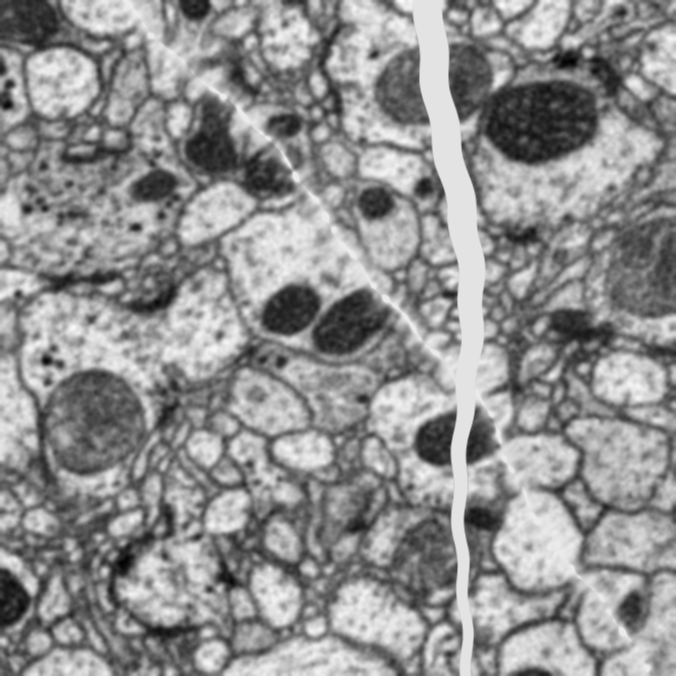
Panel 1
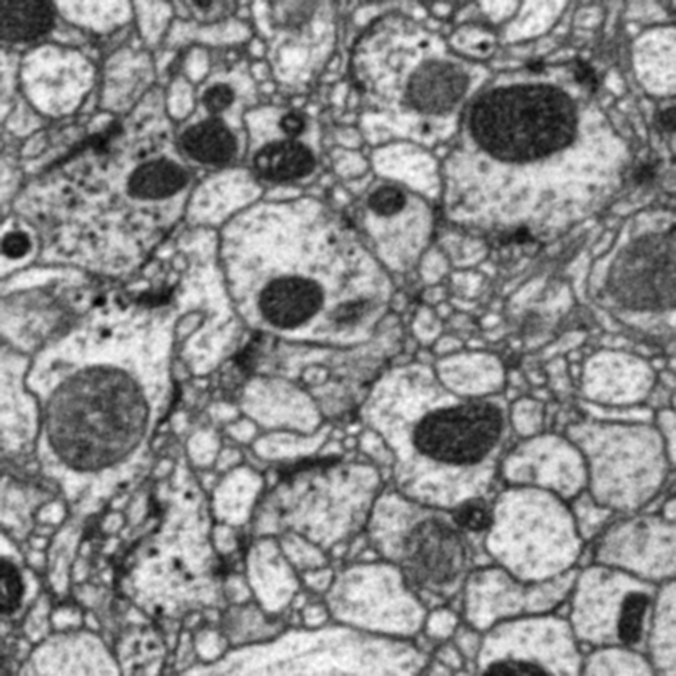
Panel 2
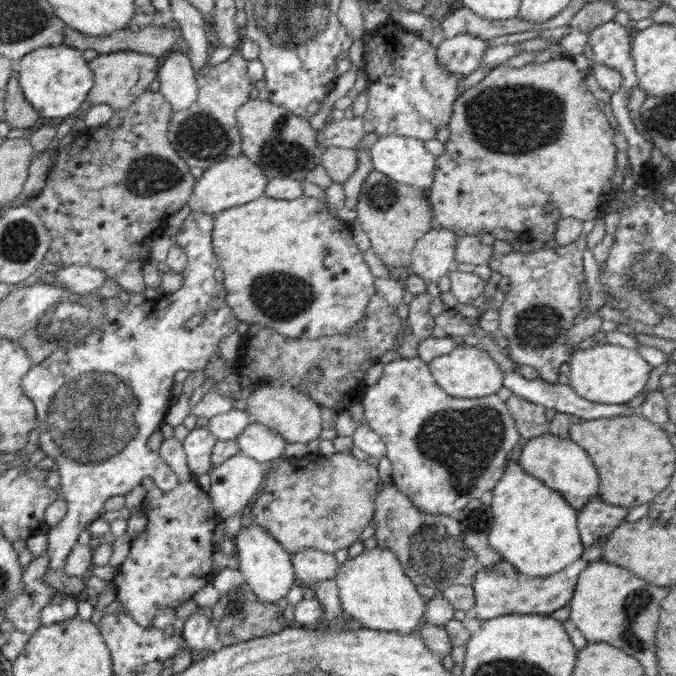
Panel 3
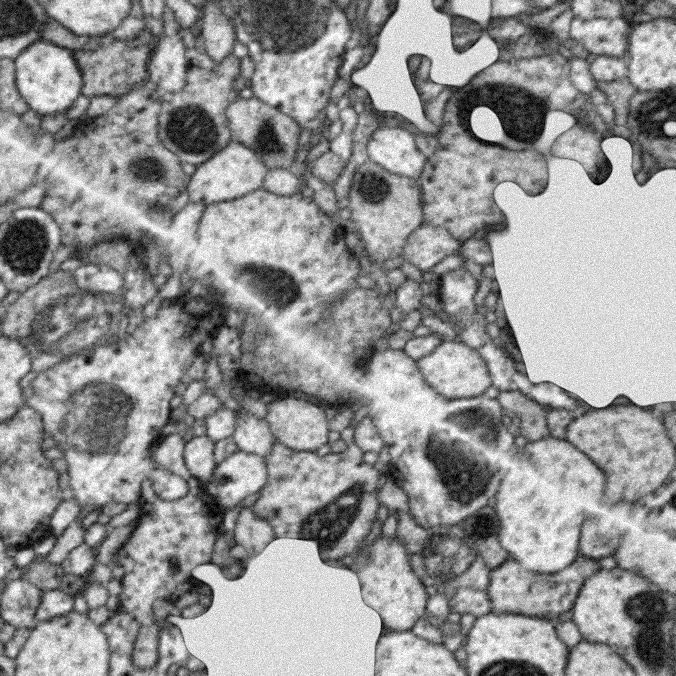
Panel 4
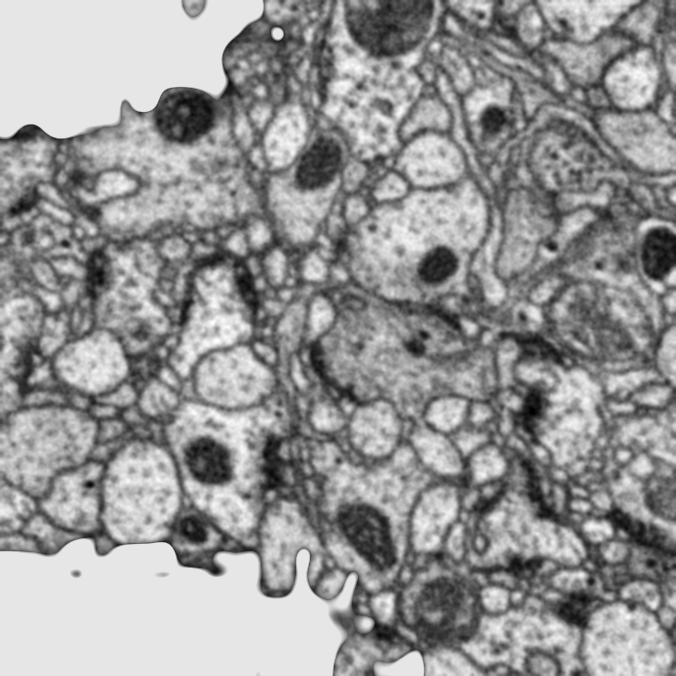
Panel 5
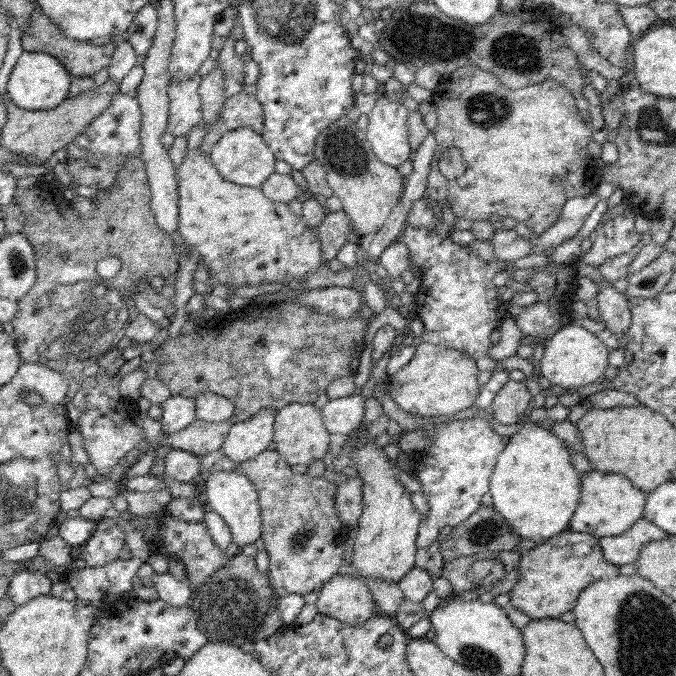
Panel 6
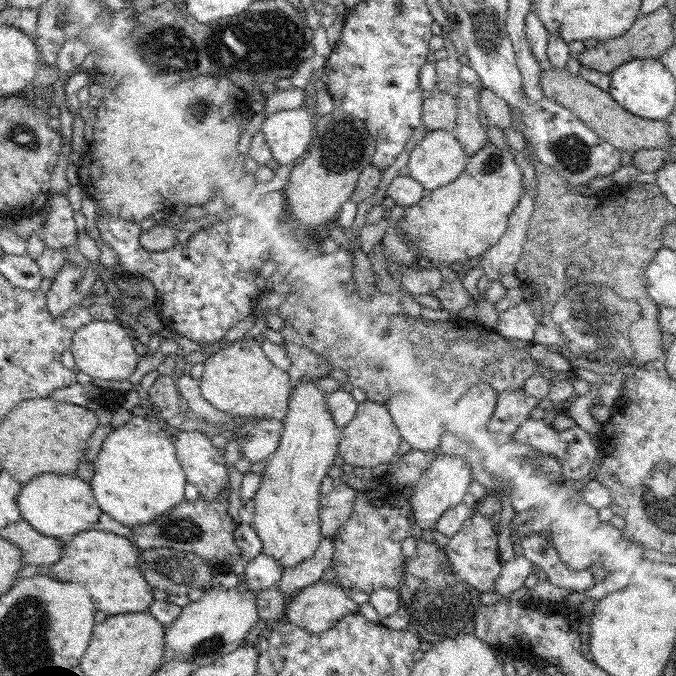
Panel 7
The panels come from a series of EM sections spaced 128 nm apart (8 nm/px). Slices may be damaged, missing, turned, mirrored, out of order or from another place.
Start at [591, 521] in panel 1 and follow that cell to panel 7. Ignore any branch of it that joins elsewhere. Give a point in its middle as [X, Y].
[38, 550]

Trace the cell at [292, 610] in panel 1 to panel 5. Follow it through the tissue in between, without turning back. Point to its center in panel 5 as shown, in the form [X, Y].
[437, 510]

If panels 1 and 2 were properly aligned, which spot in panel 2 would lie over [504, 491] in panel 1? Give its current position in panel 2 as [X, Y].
[494, 488]

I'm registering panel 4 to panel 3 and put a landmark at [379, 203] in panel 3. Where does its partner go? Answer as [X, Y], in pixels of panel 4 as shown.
[375, 200]

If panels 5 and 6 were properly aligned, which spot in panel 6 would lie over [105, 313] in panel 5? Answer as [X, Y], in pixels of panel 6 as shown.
[570, 313]

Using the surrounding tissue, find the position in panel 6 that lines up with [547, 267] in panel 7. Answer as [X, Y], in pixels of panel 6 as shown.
[131, 264]

